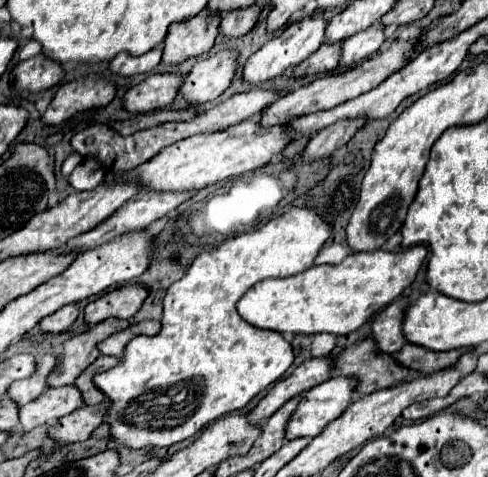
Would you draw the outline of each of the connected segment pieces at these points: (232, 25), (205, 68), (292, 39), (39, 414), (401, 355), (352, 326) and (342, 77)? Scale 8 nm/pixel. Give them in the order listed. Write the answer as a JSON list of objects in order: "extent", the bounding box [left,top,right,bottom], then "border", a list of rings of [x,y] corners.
[{"extent":[220,5,262,39],"border":[[[250,5],[246,9],[236,9],[228,15],[224,15],[222,21],[220,21],[220,37],[222,39],[244,37],[254,27],[260,11],[262,11],[262,7]]]},{"extent":[180,51,236,107],"border":[[[220,51],[218,55],[198,61],[180,87],[180,97],[194,107],[202,107],[222,95],[234,77],[236,53]]]},{"extent":[242,13,326,85],"border":[[[314,13],[298,23],[292,23],[286,27],[278,37],[270,39],[266,45],[262,45],[244,65],[242,81],[248,85],[260,85],[266,81],[272,81],[276,77],[282,77],[286,71],[292,71],[296,65],[300,65],[304,59],[308,59],[324,41],[324,27],[326,19],[322,13]]]},{"extent":[20,385,82,431],"border":[[[74,385],[50,387],[38,399],[20,407],[20,427],[22,431],[32,431],[38,425],[58,421],[82,405],[82,393]]]},{"extent":[394,345,464,373],"border":[[[404,345],[394,357],[410,367],[410,369],[418,369],[422,373],[436,373],[436,371],[444,371],[444,369],[452,369],[456,365],[456,361],[460,359],[464,351],[462,349],[452,349],[452,351],[440,351],[434,353],[430,349],[422,349],[420,345]]]},{"extent":[238,245,426,335],"border":[[[416,245],[398,253],[388,251],[364,251],[364,253],[352,253],[338,265],[314,265],[308,271],[302,271],[292,277],[284,279],[266,279],[256,283],[248,293],[238,301],[238,313],[254,327],[260,329],[272,329],[278,333],[334,333],[334,335],[346,335],[368,323],[376,313],[380,313],[388,303],[392,303],[406,287],[412,285],[416,279],[418,269],[422,267],[426,259],[426,247]]]},{"extent":[260,39,416,127],"border":[[[416,39],[400,41],[400,43],[394,41],[392,47],[390,47],[388,51],[380,53],[378,57],[366,59],[366,61],[362,61],[360,65],[356,65],[356,67],[344,71],[344,73],[314,79],[312,83],[302,85],[300,89],[282,95],[280,99],[276,99],[272,105],[268,105],[268,107],[262,111],[262,115],[260,115],[260,125],[272,127],[272,125],[278,125],[278,123],[284,123],[284,121],[290,121],[290,119],[308,115],[308,113],[318,113],[318,111],[324,111],[324,109],[332,109],[332,107],[336,107],[336,105],[340,105],[340,103],[352,99],[352,97],[360,97],[362,93],[374,89],[378,83],[382,83],[384,79],[388,79],[388,75],[396,73],[400,67],[404,67],[404,65],[410,61],[410,55],[408,55],[408,53],[412,53],[414,41],[416,41]]]}]

